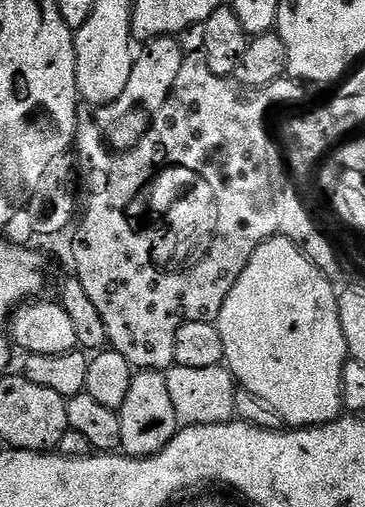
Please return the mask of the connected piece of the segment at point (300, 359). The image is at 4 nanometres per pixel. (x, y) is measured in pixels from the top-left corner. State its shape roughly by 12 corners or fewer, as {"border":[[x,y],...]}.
{"border":[[260,244],[216,326],[287,428],[343,414],[338,291]]}

